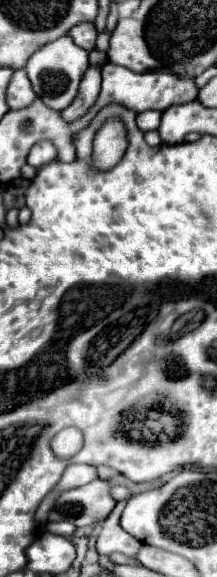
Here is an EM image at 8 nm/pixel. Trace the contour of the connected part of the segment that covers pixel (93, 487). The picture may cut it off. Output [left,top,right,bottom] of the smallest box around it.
[49,478,113,526]

